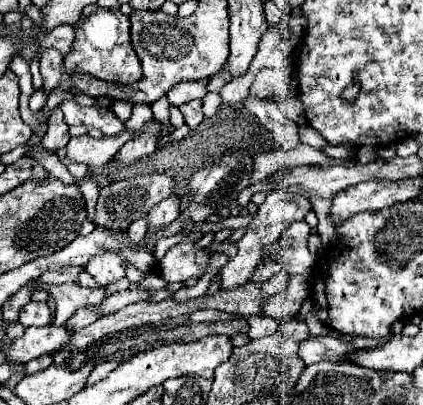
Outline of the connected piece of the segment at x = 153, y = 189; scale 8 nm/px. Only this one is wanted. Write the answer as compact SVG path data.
M145 174L145 176L107 184L107 188L99 190L93 224L107 228L107 230L127 230L129 224L147 216L151 206L155 206L159 200L165 200L171 194L175 194L175 182L173 182L173 178L169 178L165 174Z

